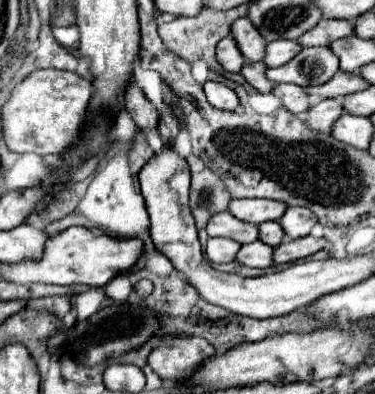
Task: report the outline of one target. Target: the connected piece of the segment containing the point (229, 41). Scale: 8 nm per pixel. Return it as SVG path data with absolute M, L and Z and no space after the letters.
M226 36L226 40L218 42L216 58L218 58L220 66L228 72L240 72L240 68L244 64L244 56L238 52L238 46L234 44L232 36Z

